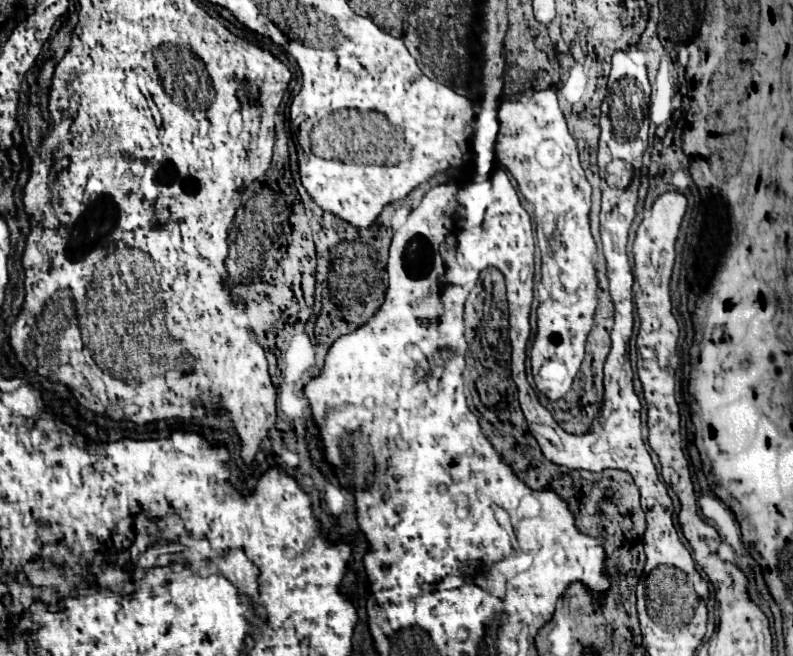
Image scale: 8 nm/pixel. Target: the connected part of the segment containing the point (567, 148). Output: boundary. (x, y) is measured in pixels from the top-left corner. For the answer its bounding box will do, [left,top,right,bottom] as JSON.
[496,91,596,401]

